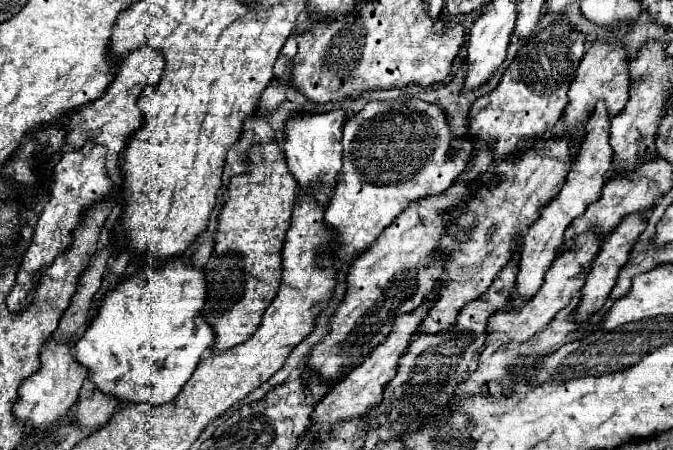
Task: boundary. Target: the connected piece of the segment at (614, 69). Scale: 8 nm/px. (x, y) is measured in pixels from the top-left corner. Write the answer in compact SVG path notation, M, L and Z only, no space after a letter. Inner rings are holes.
M597 39L587 49L587 53L577 69L577 77L569 87L569 105L565 107L565 121L587 121L591 109L595 107L595 103L599 99L605 99L611 115L617 115L629 99L631 77L629 77L627 59L629 59L629 55L621 43L609 43L609 41Z

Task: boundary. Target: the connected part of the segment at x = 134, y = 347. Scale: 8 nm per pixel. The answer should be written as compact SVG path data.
M177 259L167 261L162 266L145 265L142 271L123 279L111 293L103 297L99 313L91 321L85 335L75 343L75 359L89 369L89 375L99 391L113 397L123 397L123 403L169 403L193 375L205 349L215 343L215 331L201 317L205 301L207 281L201 267Z

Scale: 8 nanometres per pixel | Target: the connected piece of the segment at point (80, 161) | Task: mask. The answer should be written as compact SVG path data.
M85 143L79 151L65 151L57 165L53 167L53 181L49 185L47 201L39 213L39 221L33 231L33 239L23 253L23 261L17 273L17 283L7 297L9 311L17 313L29 305L29 297L35 291L39 273L51 265L51 261L71 245L71 231L81 223L83 211L107 197L113 189L113 183L105 171L105 149L97 143Z

